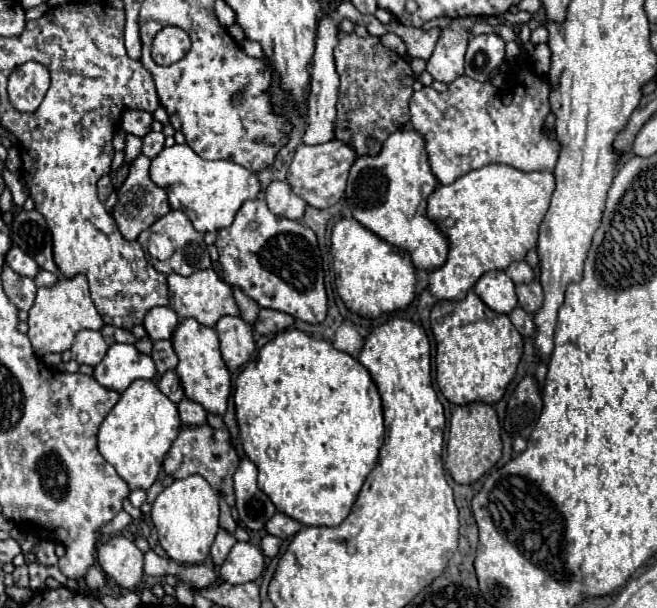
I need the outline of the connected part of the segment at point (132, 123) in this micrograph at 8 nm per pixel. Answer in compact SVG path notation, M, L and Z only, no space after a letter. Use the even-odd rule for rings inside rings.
M127 109L121 115L121 127L127 133L133 133L137 137L143 137L143 135L147 135L147 131L151 131L151 121L153 121L153 115L147 113L147 111Z

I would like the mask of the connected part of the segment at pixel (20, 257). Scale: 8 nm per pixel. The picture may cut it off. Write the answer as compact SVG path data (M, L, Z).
M11 247L7 253L7 261L11 265L11 269L23 277L35 277L39 271L39 265L27 255L23 253L19 247Z

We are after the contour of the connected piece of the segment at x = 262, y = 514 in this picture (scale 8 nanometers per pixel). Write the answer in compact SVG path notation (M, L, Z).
M241 459L233 475L233 483L241 525L251 531L263 531L267 519L271 519L277 509L271 499L257 487L257 467L251 459Z

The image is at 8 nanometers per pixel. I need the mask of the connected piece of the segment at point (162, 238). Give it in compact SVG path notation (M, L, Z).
M169 211L165 217L157 219L149 229L145 229L137 241L141 243L147 261L159 273L191 275L199 269L211 267L211 259L209 259L209 251L207 251L207 245L203 241L203 235L193 229L189 217L183 211Z

